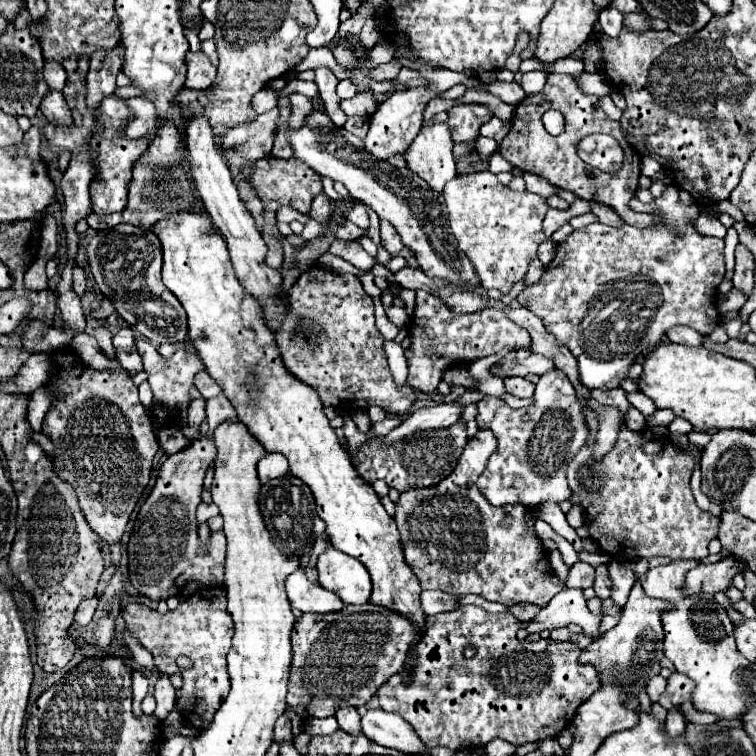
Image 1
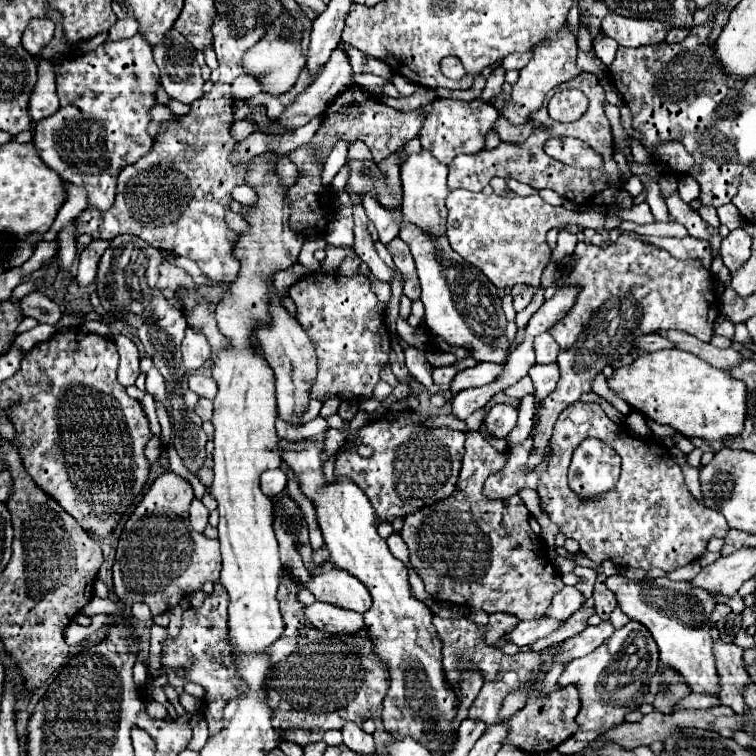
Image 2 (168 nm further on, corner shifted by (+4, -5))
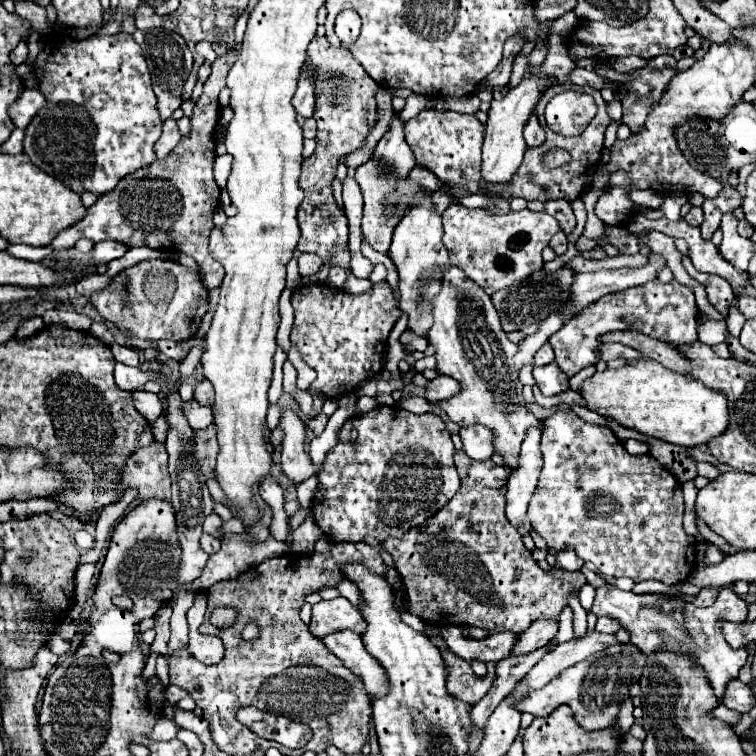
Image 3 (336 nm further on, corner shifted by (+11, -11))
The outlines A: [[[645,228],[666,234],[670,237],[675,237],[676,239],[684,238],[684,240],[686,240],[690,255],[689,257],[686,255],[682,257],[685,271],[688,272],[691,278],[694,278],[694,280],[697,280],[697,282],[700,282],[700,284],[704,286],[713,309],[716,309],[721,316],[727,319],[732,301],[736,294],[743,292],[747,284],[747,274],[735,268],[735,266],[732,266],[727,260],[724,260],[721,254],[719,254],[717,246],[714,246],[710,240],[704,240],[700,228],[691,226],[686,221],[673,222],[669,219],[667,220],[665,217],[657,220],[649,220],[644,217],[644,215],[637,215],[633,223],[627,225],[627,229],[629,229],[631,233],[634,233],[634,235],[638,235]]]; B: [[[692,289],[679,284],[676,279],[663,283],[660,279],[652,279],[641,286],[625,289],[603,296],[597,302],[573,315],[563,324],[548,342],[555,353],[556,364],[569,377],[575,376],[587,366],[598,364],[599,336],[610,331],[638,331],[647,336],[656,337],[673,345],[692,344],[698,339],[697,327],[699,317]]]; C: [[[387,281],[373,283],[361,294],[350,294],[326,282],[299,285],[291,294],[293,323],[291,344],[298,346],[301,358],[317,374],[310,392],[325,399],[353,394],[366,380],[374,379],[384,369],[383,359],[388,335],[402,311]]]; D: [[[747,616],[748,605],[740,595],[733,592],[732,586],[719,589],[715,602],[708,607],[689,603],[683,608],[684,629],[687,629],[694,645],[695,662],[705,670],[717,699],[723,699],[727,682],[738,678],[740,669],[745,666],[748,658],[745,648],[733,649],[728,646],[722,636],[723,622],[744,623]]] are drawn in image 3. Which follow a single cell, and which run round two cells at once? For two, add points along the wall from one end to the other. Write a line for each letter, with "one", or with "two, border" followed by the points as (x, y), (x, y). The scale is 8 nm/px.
A: two, border (690, 256), (691, 263), (697, 269), (721, 275), (736, 293)
B: one
C: one
D: one

